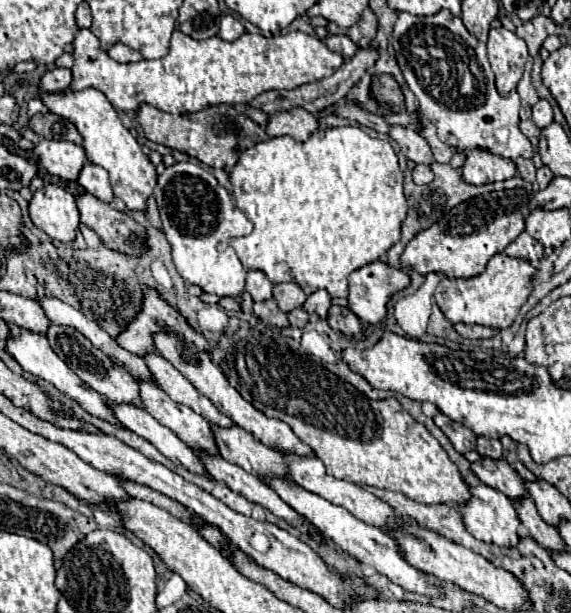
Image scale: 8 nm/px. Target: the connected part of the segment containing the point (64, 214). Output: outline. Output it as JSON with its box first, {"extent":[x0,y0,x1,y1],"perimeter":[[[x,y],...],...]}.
{"extent":[30,184,80,242],"perimeter":[[[46,184],[34,192],[30,202],[30,218],[36,228],[60,242],[74,242],[80,224],[76,198],[56,184]]]}

